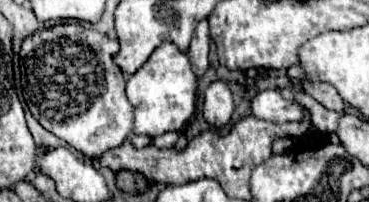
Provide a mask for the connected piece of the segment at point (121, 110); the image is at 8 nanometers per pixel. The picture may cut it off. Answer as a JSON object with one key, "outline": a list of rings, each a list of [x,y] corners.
{"outline":[[[73,21],[73,23],[67,23],[67,25],[55,25],[55,27],[51,27],[51,29],[41,29],[41,31],[33,33],[31,37],[27,37],[27,39],[23,41],[21,53],[19,53],[19,55],[21,55],[23,99],[25,99],[27,107],[29,107],[29,111],[33,113],[33,117],[35,117],[47,131],[51,131],[51,133],[57,135],[59,139],[65,139],[71,147],[75,147],[81,155],[85,155],[85,157],[89,157],[89,159],[97,159],[97,157],[101,157],[105,151],[123,145],[123,141],[127,139],[129,131],[133,131],[133,107],[131,107],[131,103],[129,103],[129,99],[127,99],[127,95],[125,95],[125,79],[123,79],[121,69],[119,69],[119,67],[115,65],[115,61],[113,61],[113,55],[115,55],[115,51],[117,51],[115,45],[117,45],[117,41],[111,41],[111,39],[107,39],[105,35],[101,35],[101,33],[97,33],[97,31],[89,29],[89,27],[83,27],[83,25],[79,25],[77,21]]]}

